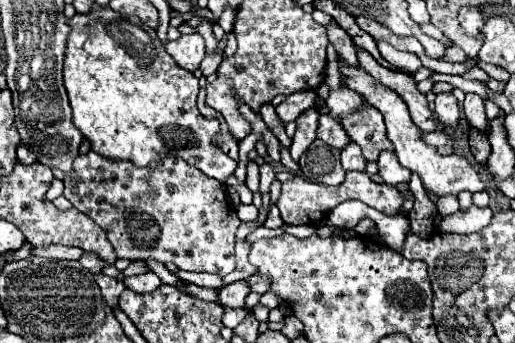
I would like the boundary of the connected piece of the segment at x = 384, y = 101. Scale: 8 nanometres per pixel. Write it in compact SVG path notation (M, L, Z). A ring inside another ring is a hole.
M340 64L340 74L346 76L344 84L348 88L364 94L364 98L368 98L368 104L372 104L376 110L382 112L382 116L386 120L386 128L388 128L388 138L394 144L394 152L396 152L400 164L404 168L408 168L412 174L420 176L426 192L430 192L434 196L456 196L462 190L468 190L468 192L484 190L484 184L480 182L478 172L470 166L470 162L466 158L456 156L456 154L440 156L434 146L428 146L422 142L422 138L420 138L422 132L410 120L408 108L406 108L404 100L400 100L398 94L394 94L392 90L388 90L384 86L376 86L376 82L372 82L372 78L362 68L348 68L348 66Z

